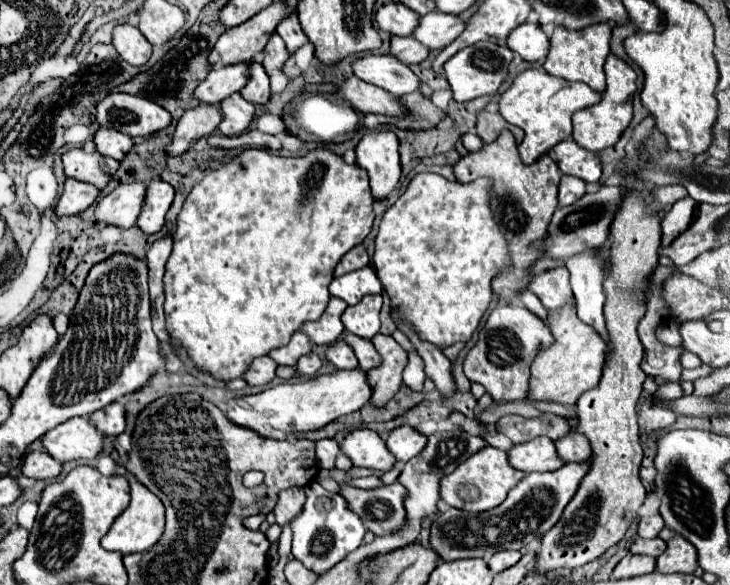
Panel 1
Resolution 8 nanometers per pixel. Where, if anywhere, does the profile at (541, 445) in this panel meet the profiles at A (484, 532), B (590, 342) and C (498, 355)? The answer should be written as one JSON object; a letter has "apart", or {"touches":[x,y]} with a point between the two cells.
{"A":{"touches":[545,471]},"B":"apart","C":"apart"}

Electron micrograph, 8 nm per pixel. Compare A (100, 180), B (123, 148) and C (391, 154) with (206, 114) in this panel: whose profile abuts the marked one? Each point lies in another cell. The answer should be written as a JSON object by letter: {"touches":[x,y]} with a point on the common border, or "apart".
{"A":"apart","B":"apart","C":"apart"}

